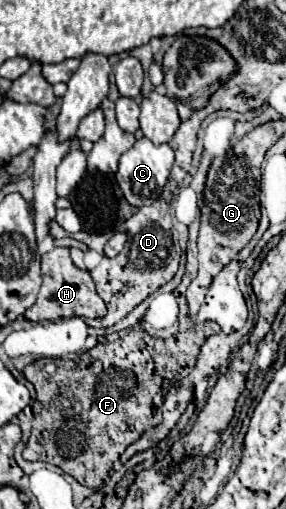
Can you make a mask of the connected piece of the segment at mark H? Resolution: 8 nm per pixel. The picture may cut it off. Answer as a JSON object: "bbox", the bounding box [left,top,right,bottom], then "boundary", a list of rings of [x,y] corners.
{"bbox":[26,248,106,322],"boundary":[[[54,248],[52,252],[42,256],[42,288],[38,300],[32,308],[26,310],[26,318],[30,322],[44,322],[56,320],[62,316],[88,316],[98,318],[106,314],[106,306],[98,296],[94,282],[86,270],[78,270],[70,260],[68,248]]]}

